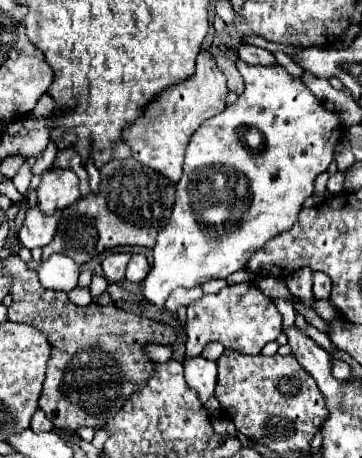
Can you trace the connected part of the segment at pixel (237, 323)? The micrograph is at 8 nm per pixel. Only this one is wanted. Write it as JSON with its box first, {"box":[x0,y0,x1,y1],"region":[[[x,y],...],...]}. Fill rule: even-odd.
{"box":[185,283,283,359],"region":[[[239,283],[239,285],[227,285],[223,287],[219,293],[215,295],[205,295],[201,301],[195,301],[187,307],[187,351],[185,351],[185,359],[193,359],[199,357],[203,347],[211,341],[219,341],[225,345],[225,349],[231,351],[239,351],[243,355],[259,355],[261,349],[269,343],[275,341],[277,335],[283,331],[283,321],[281,321],[281,313],[275,309],[273,301],[269,297],[265,297],[253,283]]]}

